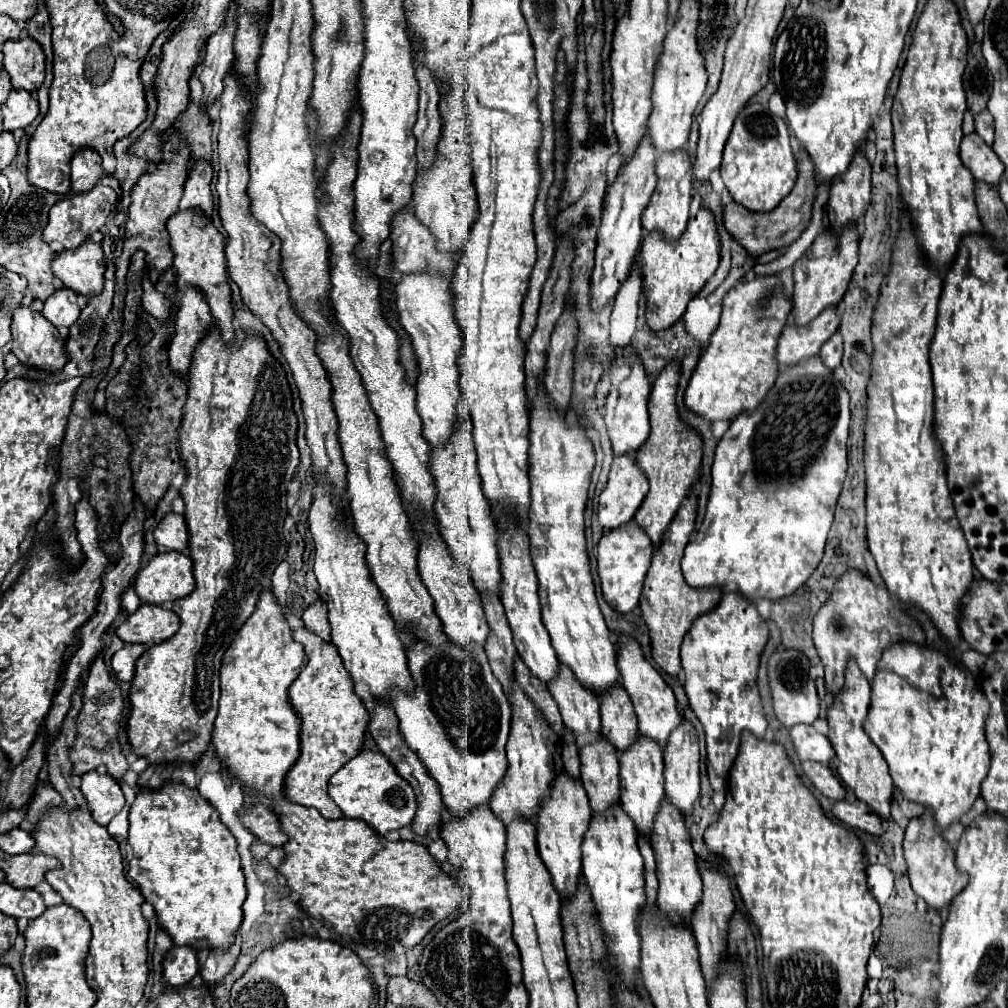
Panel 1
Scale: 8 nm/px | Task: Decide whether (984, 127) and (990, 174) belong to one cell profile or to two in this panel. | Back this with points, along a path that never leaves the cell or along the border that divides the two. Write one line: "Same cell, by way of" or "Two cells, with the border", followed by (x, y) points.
Two cells, with the border (975, 132), (983, 139), (983, 142), (985, 142), (987, 146), (992, 147)

